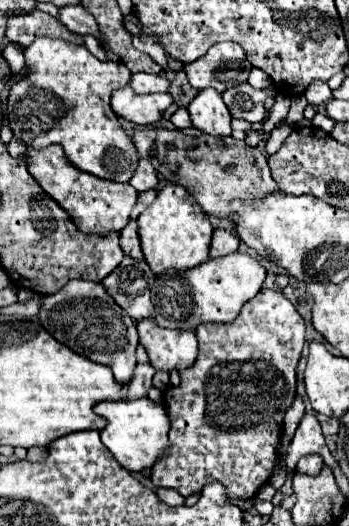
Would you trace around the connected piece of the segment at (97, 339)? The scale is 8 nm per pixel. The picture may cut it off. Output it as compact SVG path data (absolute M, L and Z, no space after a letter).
M70 280L52 296L44 296L40 310L42 326L64 346L70 346L76 354L106 364L118 384L128 384L136 370L136 346L138 332L134 320L112 300L112 296L98 282Z

